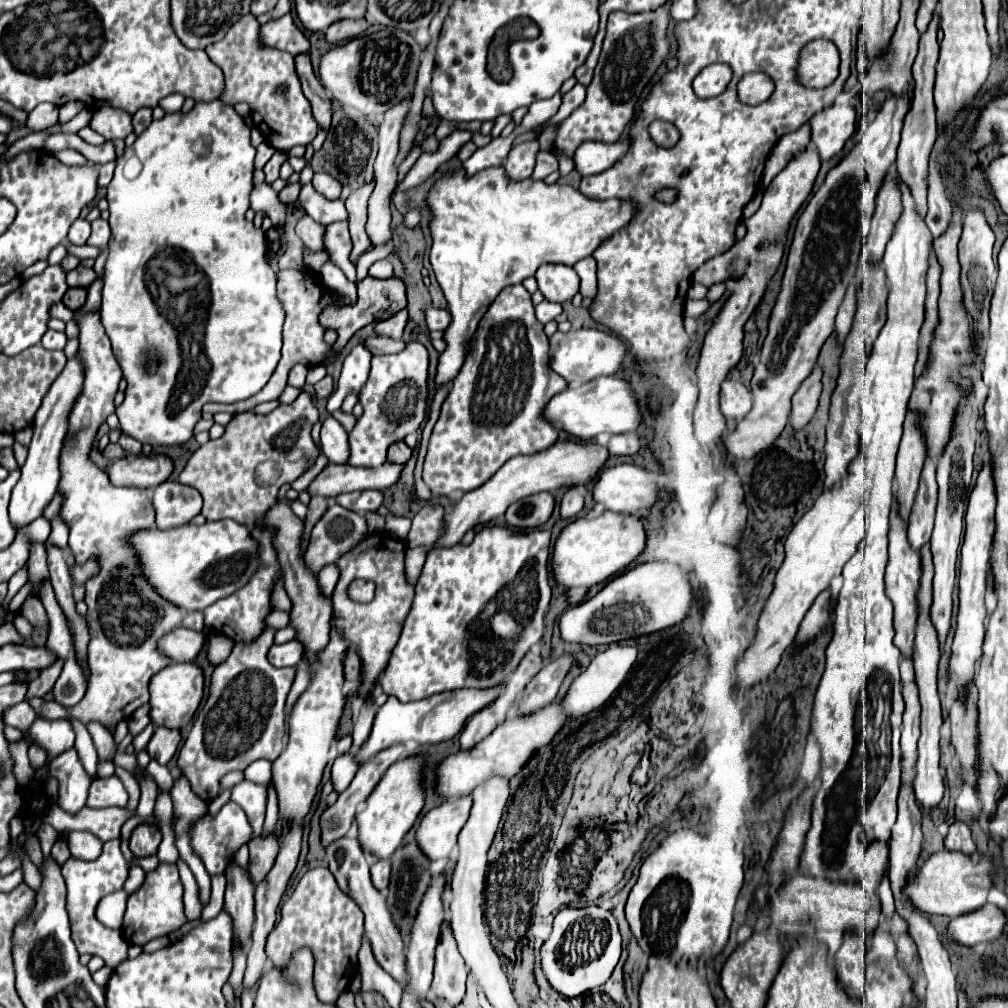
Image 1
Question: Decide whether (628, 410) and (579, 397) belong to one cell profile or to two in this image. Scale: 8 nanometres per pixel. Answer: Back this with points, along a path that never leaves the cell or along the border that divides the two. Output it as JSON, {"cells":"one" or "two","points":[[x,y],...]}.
{"cells":"one","points":[[600,413]]}

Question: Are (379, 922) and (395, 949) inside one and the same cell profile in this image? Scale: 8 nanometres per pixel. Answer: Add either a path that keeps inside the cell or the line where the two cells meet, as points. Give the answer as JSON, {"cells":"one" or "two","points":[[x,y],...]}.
{"cells":"one","points":[[386,937]]}

